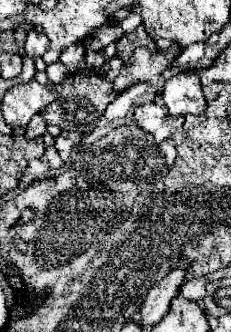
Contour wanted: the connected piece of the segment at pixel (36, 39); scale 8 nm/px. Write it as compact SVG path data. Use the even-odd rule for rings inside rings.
M28 31L26 35L26 41L24 41L24 51L28 57L42 57L42 53L50 47L50 39L44 35L44 33L38 33L38 31Z

